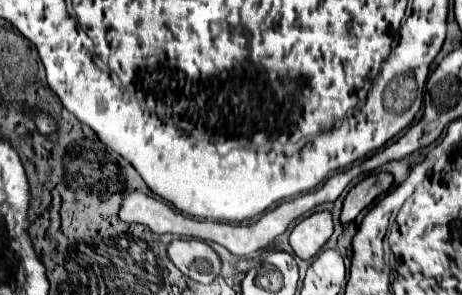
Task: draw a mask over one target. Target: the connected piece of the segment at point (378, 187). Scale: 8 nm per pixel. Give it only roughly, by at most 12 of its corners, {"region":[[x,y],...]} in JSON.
{"region":[[377,172],[353,186],[341,208],[341,224],[349,224],[393,176]]}

